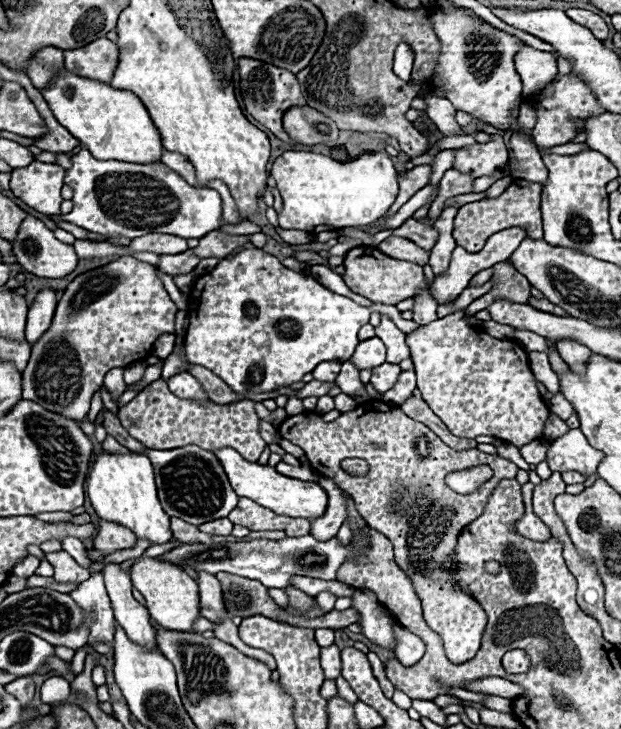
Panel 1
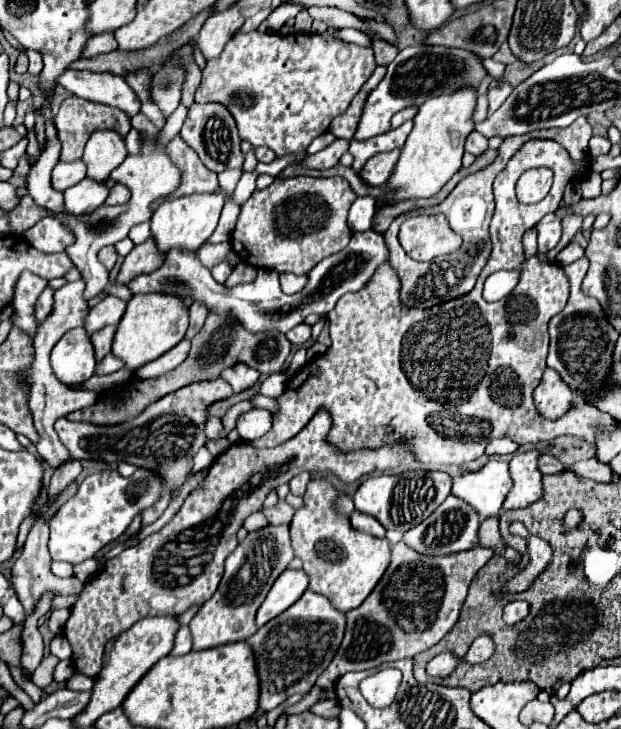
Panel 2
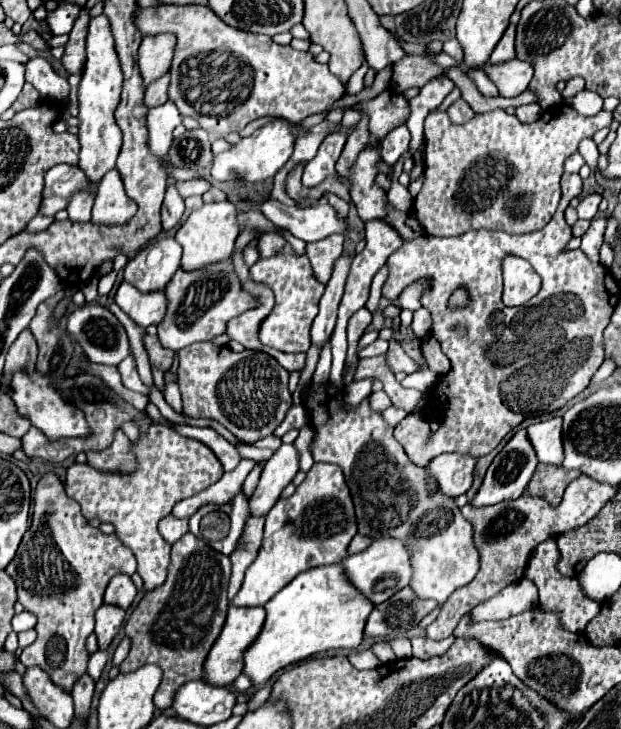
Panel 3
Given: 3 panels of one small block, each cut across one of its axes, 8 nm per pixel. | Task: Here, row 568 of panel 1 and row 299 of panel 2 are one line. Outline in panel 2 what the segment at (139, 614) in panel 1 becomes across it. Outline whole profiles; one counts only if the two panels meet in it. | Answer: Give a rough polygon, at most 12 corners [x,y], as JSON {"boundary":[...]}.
{"boundary":[[106,296],[86,316],[86,332],[118,324],[126,302]]}

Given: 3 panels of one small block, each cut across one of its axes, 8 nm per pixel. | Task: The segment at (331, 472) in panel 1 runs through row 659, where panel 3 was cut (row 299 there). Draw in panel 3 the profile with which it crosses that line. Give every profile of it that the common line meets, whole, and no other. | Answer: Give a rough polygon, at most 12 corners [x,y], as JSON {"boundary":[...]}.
{"boundary":[[458,288],[448,306],[462,308],[470,304],[470,294]]}

